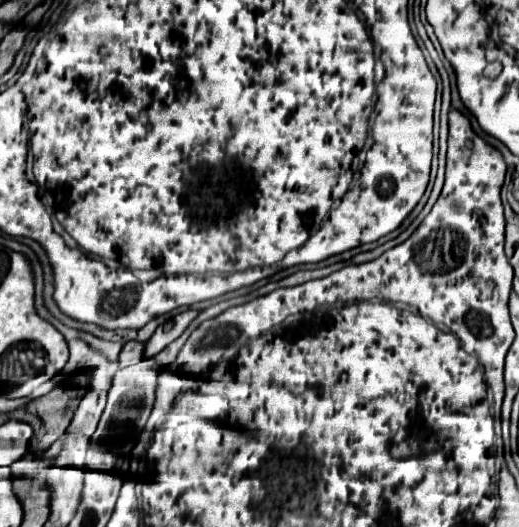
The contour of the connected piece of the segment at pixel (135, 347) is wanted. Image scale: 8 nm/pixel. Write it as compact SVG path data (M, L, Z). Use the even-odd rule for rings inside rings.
M143 342L141 344L123 344L121 354L119 354L119 366L131 366L131 364L141 362L141 348L143 348Z

